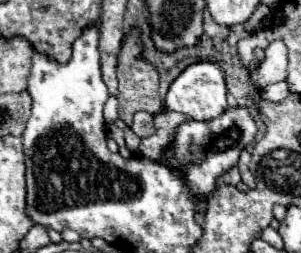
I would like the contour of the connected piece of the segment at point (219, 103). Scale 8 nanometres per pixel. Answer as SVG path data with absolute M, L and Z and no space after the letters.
M198 61L198 63L188 65L170 83L164 101L166 101L166 109L180 111L180 113L184 113L184 115L188 115L190 119L196 119L196 121L206 121L206 119L214 119L214 117L222 115L224 109L228 107L228 103L226 103L224 73L222 73L220 65L214 63L214 61Z

